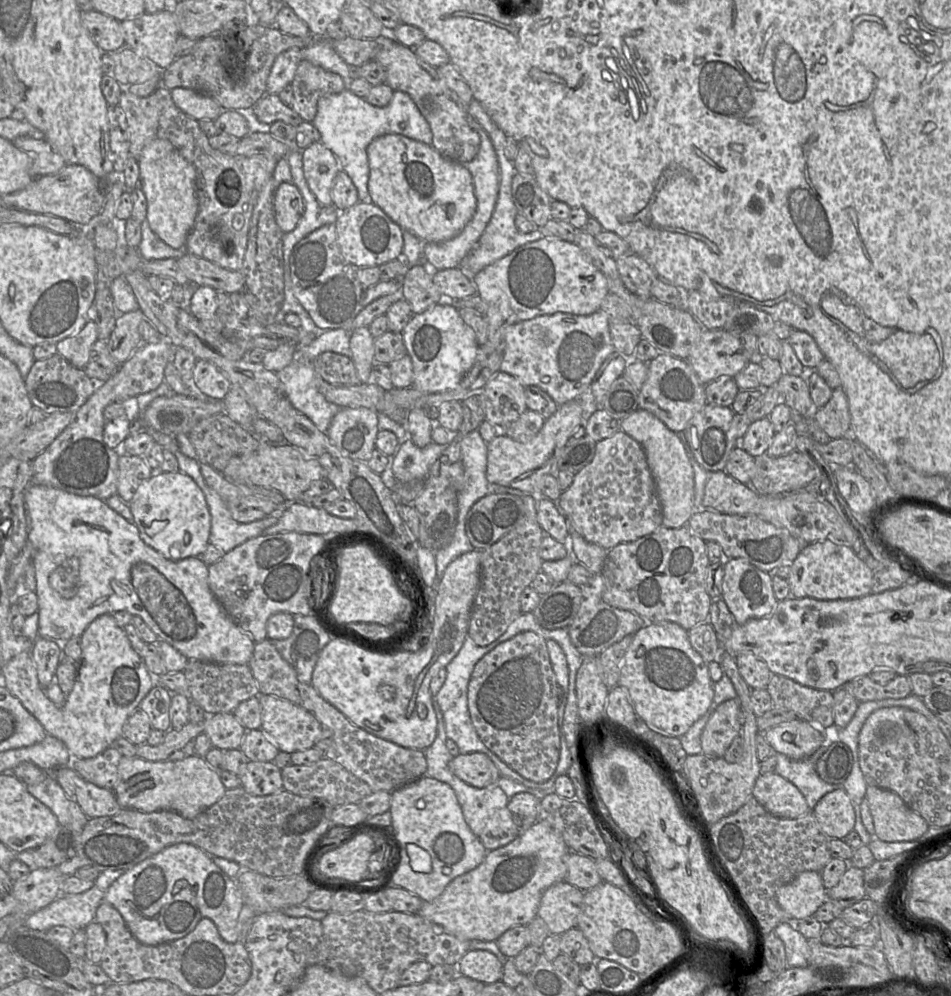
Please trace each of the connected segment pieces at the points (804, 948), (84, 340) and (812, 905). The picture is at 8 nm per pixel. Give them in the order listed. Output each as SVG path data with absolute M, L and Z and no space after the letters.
M786 921L774 929L785 946L788 967L809 966L809 941L795 929L794 921Z
M90 318L80 332L57 342L56 348L69 363L84 369L89 361L91 348L97 340L97 323Z
M803 871L789 883L778 888L776 900L791 920L801 920L813 916L826 900L821 873Z

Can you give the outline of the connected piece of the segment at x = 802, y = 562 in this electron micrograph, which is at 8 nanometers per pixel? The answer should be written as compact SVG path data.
M828 539L804 544L792 562L786 579L790 596L797 599L810 597L817 600L855 599L871 593L873 586L871 570L847 545L836 544Z

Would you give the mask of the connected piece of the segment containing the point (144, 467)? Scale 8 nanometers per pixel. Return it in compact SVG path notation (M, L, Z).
M125 454L118 461L117 493L122 501L129 503L139 485L154 474L142 456Z

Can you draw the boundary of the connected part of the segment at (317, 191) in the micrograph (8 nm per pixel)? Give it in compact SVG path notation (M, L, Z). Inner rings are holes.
M320 141L302 150L302 169L310 191L322 206L331 206L331 188L341 163Z

